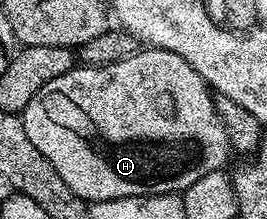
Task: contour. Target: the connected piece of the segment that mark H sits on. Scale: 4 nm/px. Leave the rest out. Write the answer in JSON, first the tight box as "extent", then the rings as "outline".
{"extent":[22,47,230,203],"outline":[[[151,47],[141,48],[139,53],[135,53],[130,59],[122,59],[122,63],[110,63],[109,65],[90,65],[87,67],[73,67],[66,75],[58,75],[58,79],[50,79],[30,99],[30,103],[24,108],[22,120],[26,127],[26,135],[30,135],[30,143],[50,159],[50,164],[54,166],[54,171],[62,175],[62,180],[74,195],[81,197],[83,201],[89,203],[94,201],[109,201],[110,199],[122,199],[123,197],[157,197],[158,195],[183,194],[184,190],[190,188],[202,175],[210,175],[210,171],[218,171],[227,166],[228,153],[230,154],[230,142],[228,140],[228,128],[222,123],[222,119],[216,110],[216,99],[213,90],[208,88],[208,84],[194,71],[182,55],[174,55],[174,51],[165,49],[154,49]]]}

